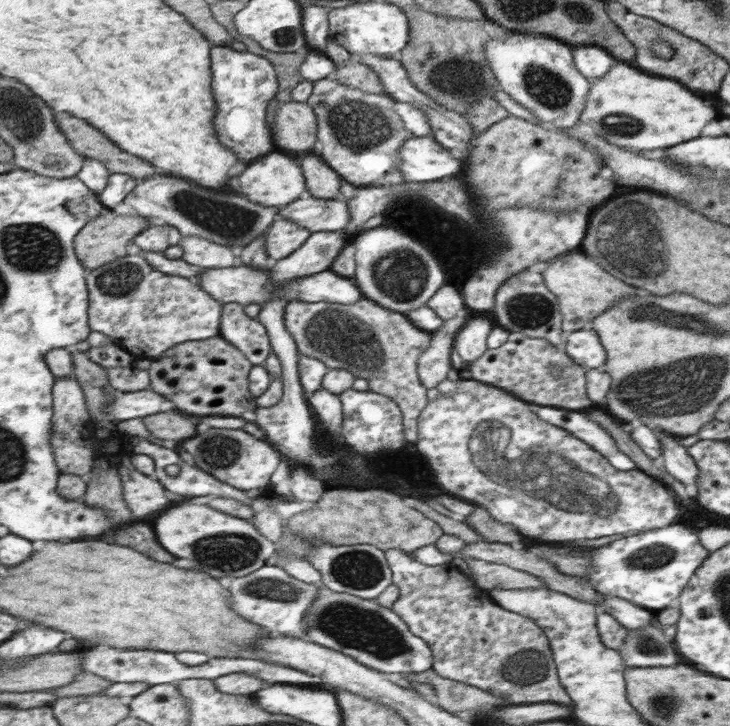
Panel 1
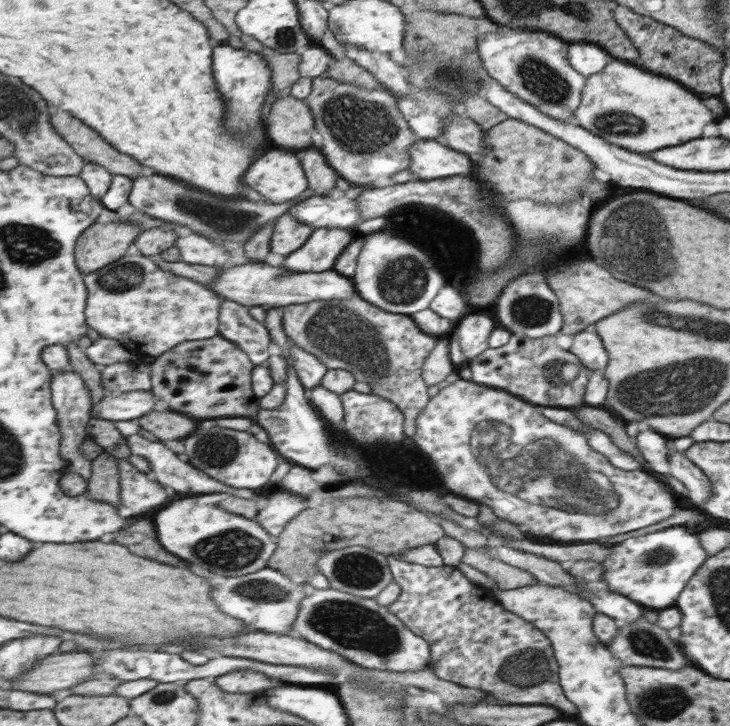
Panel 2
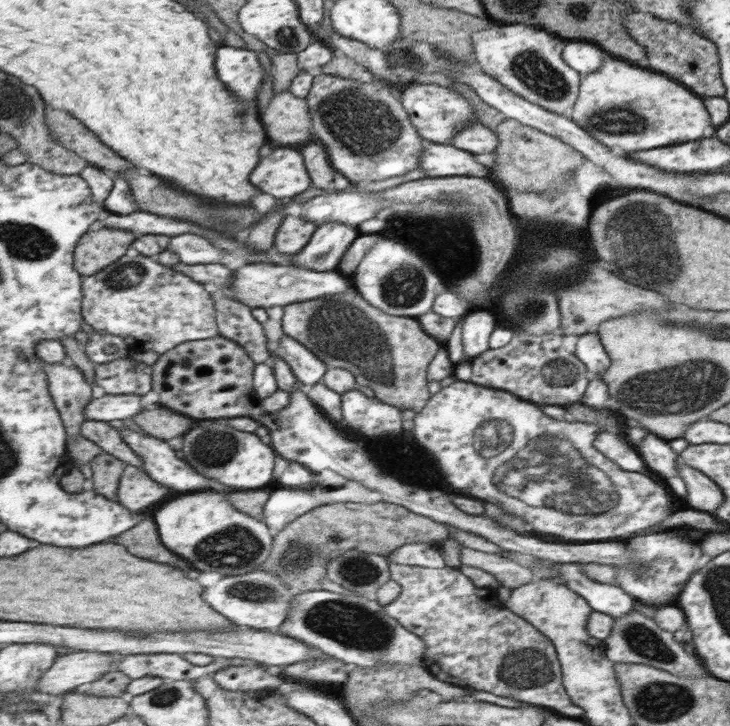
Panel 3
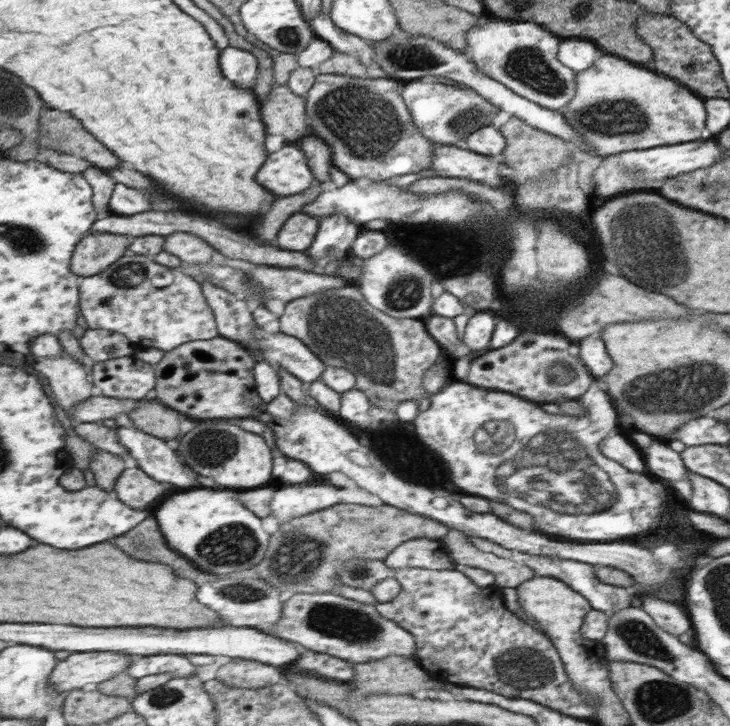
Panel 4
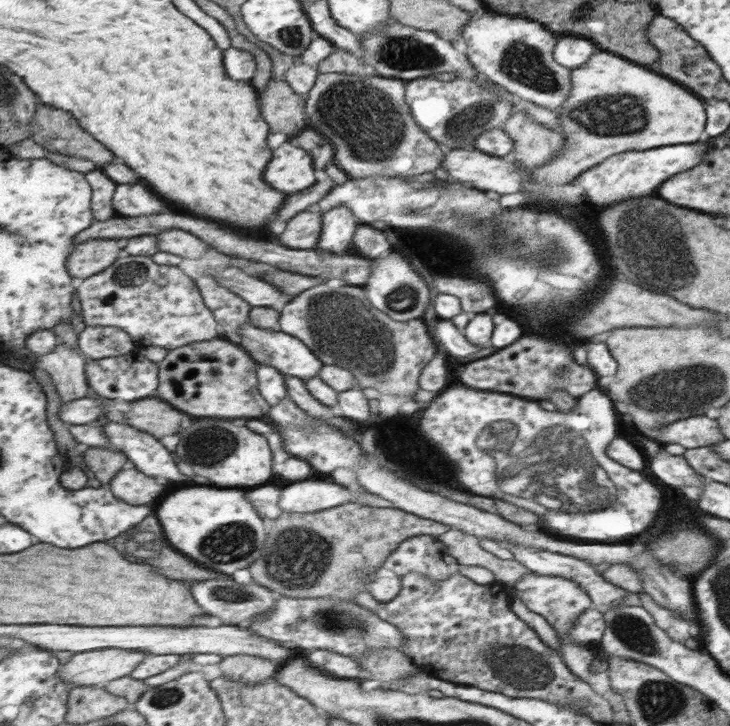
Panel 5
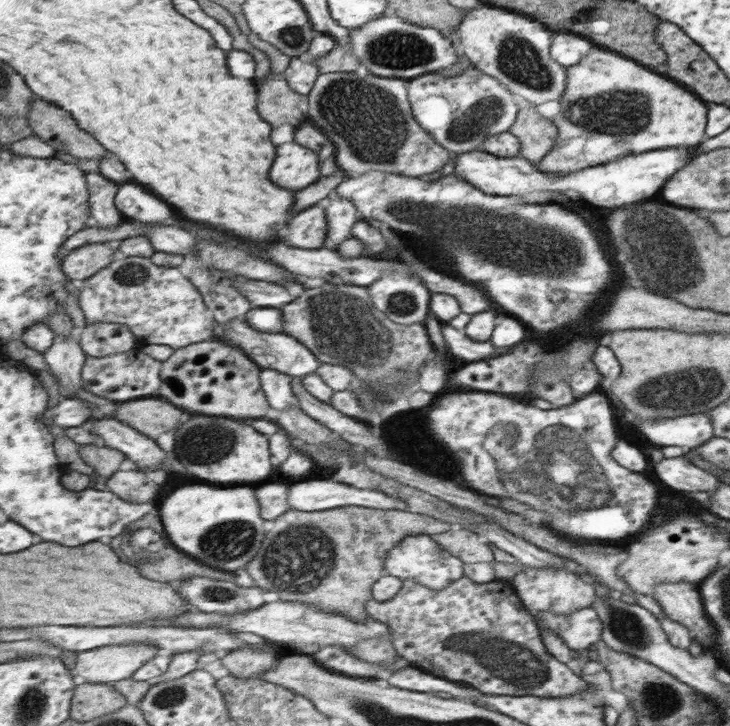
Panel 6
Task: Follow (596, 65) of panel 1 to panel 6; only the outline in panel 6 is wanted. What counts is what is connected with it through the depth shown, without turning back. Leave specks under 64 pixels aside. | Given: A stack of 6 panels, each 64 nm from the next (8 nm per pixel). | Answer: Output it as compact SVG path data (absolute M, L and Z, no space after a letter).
M554 31L553 33L550 52L552 59L565 67L578 64L590 50L595 48L595 42L584 36L567 31Z

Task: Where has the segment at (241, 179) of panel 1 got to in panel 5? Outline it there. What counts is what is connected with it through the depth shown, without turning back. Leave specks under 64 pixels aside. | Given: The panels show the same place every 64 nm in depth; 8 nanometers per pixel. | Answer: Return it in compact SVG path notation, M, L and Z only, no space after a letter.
M288 140L288 144L282 144L276 150L276 156L272 156L272 164L268 164L268 172L264 172L264 180L284 194L307 191L310 184L316 182L314 163L307 149L302 150L302 146L294 148Z

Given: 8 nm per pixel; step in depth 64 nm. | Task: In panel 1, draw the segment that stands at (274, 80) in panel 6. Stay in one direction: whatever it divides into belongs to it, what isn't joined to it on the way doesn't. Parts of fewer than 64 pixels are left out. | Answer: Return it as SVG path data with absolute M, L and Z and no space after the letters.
M282 102L274 118L274 139L281 150L312 152L316 134L319 134L319 120L314 109L307 102Z

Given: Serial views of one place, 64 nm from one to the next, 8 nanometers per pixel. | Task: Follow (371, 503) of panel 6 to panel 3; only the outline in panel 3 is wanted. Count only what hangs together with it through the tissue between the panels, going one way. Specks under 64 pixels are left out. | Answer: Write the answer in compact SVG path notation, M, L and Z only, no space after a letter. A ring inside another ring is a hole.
M348 482L344 488L312 488L312 490L276 490L270 494L270 500L264 504L262 520L272 528L272 532L280 532L286 524L306 514L312 508L334 504L342 500L350 502L378 502L372 490L362 484ZM346 494L346 498L342 498Z

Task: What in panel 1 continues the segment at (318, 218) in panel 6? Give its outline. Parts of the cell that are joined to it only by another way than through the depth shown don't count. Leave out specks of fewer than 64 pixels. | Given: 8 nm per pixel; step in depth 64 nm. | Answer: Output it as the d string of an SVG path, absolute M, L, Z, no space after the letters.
M276 220L266 232L266 255L274 260L286 258L304 242L307 243L308 236L311 236L308 228L302 228L288 220Z

